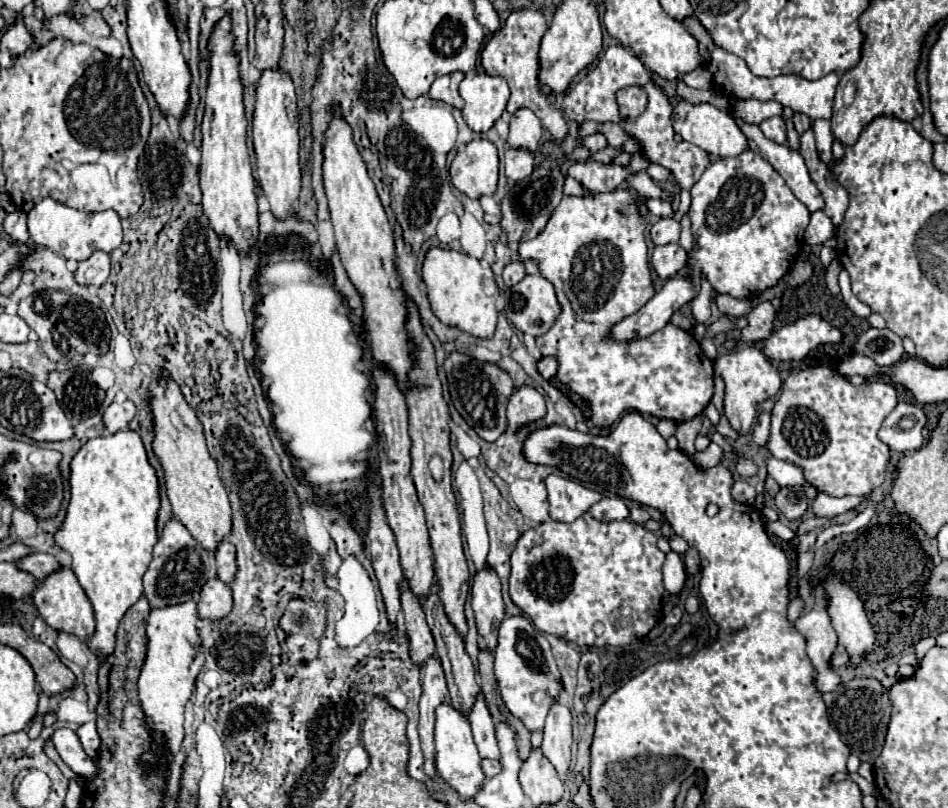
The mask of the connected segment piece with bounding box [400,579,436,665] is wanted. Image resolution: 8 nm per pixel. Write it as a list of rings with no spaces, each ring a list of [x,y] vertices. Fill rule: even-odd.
[[[404,579],[400,583],[400,601],[402,601],[404,619],[406,619],[406,633],[410,637],[410,655],[416,665],[422,665],[436,651],[434,637],[432,637],[432,631],[428,629],[424,609],[420,605],[420,597],[416,597],[412,589],[408,589],[408,581]]]

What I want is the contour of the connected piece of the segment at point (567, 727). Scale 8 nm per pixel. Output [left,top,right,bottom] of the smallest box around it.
[542,699,572,781]

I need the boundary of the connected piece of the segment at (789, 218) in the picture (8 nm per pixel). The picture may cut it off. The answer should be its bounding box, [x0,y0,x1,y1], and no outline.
[686,149,810,299]

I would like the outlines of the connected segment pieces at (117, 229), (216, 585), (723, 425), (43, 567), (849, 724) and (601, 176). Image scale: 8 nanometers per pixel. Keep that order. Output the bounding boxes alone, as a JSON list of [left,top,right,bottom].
[[28,199,122,261],[198,579,232,621],[716,413,738,439],[16,553,62,581],[822,679,892,765],[568,161,632,193]]

